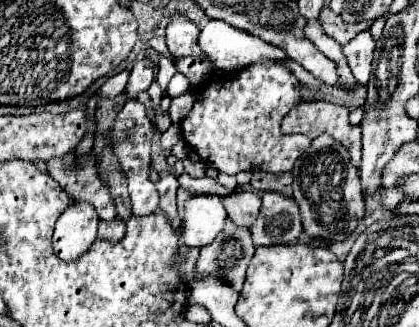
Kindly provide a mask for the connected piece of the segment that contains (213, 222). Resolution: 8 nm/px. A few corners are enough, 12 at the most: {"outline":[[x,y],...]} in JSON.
{"outline":[[192,196],[184,206],[184,244],[202,248],[224,228],[224,198]]}

